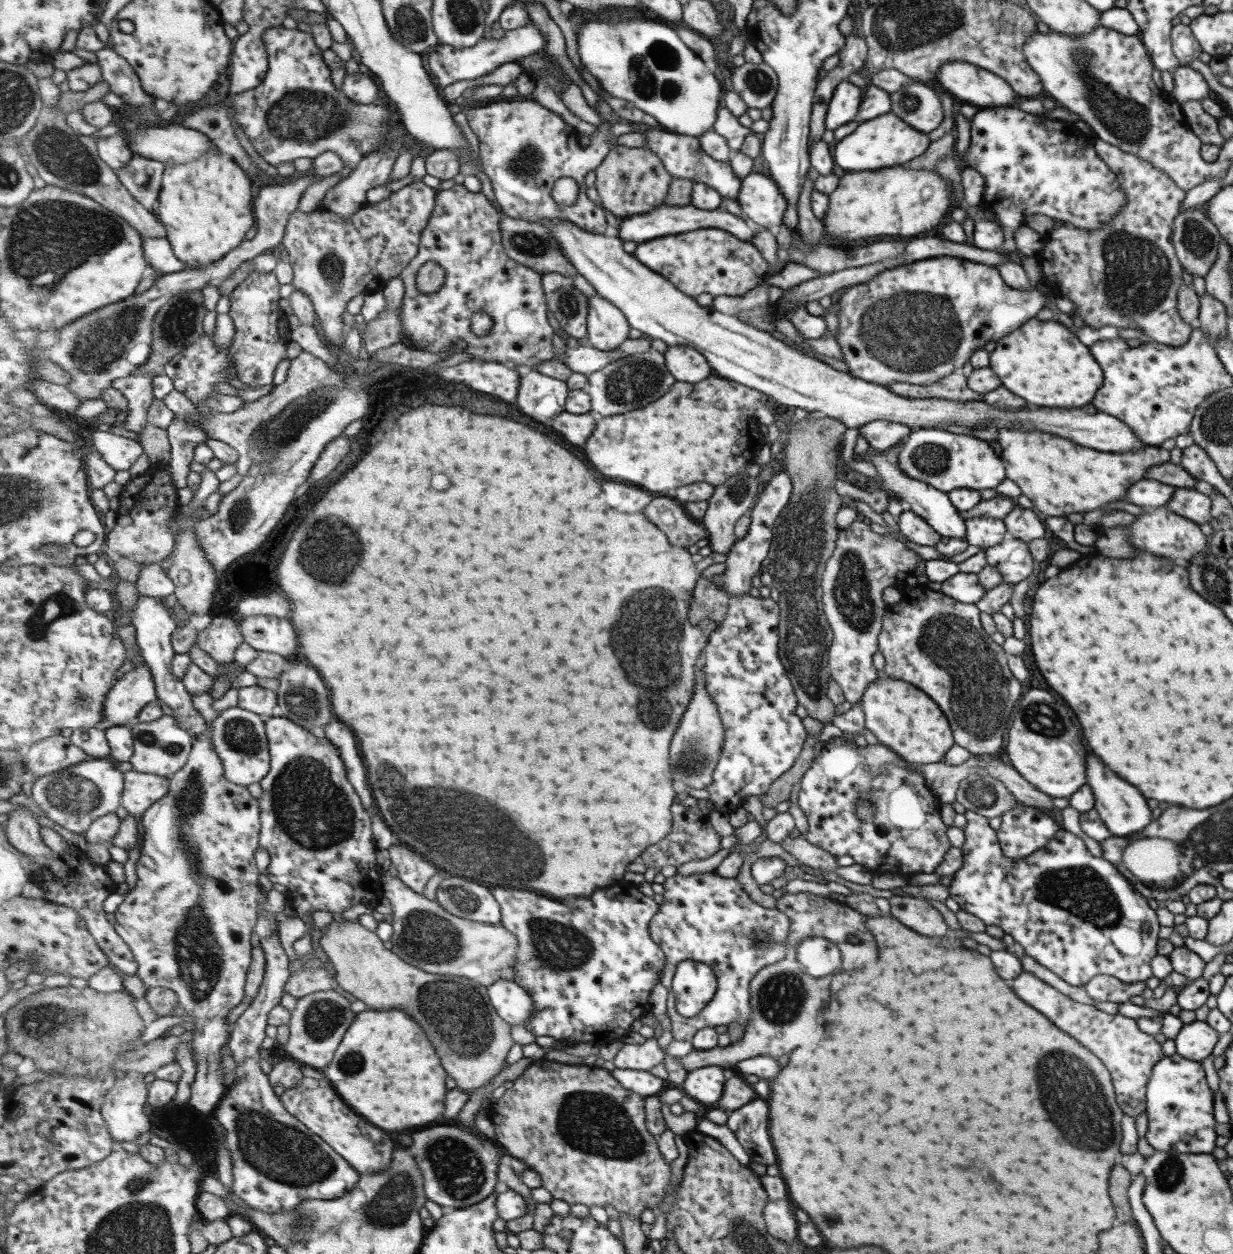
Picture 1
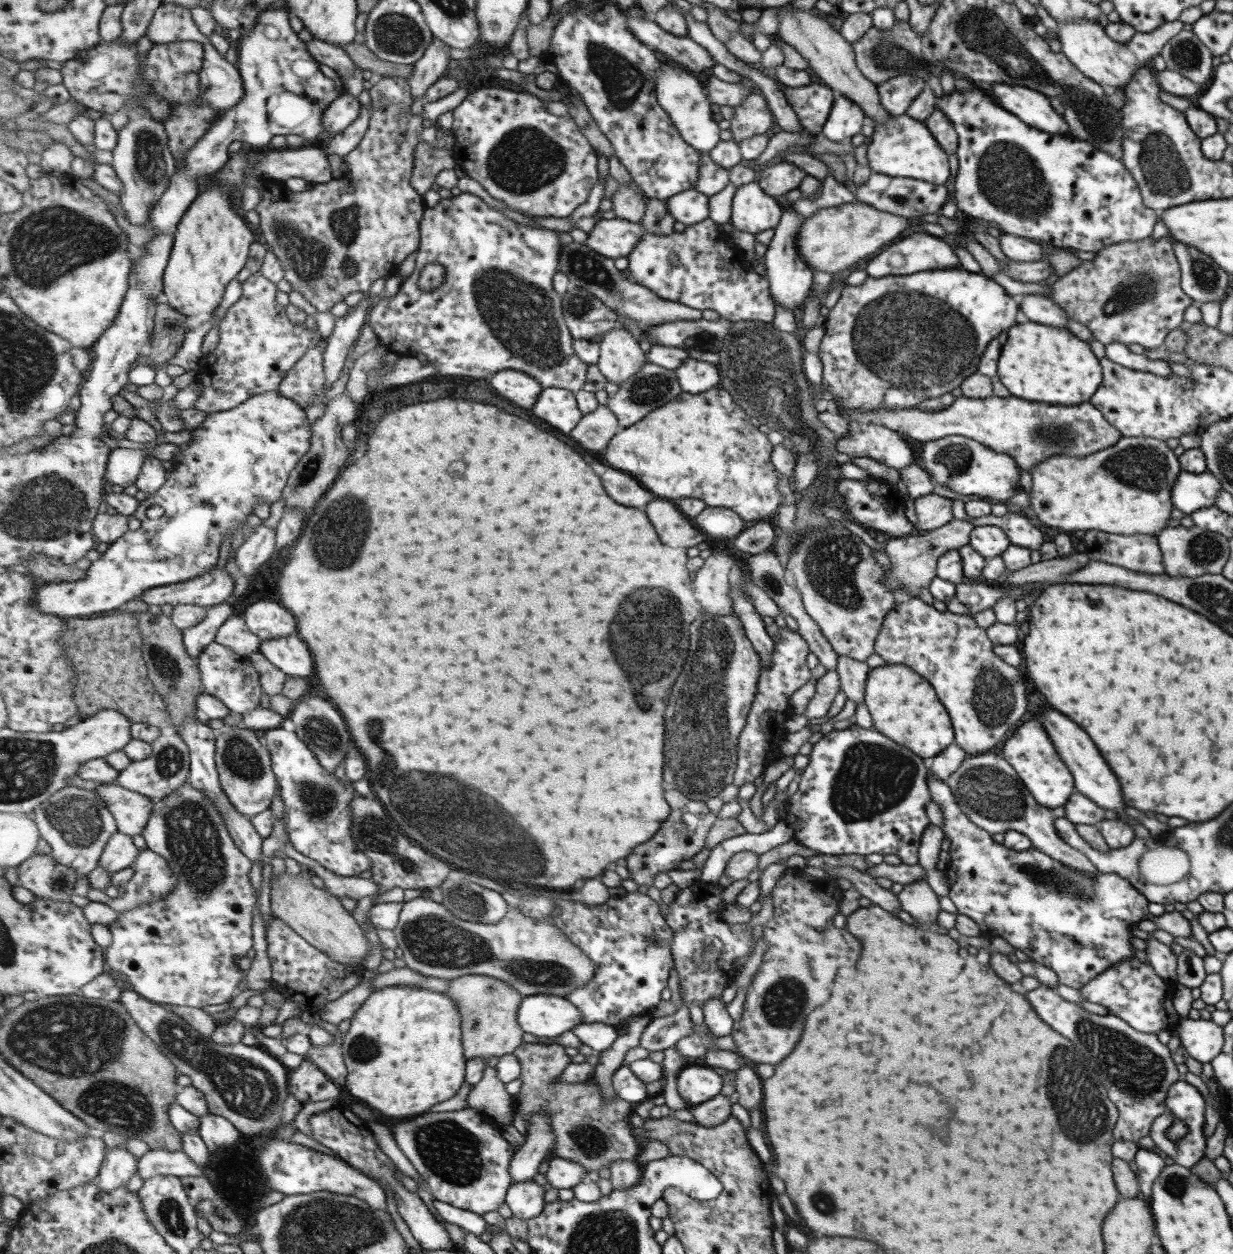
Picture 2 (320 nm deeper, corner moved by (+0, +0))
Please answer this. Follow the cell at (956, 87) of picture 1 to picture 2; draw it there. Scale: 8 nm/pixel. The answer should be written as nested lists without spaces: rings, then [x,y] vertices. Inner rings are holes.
[[[989,83],[982,86],[1003,110],[1015,115],[1023,124],[1052,136],[1069,135],[1067,123],[1051,108],[1044,94],[1019,85]]]

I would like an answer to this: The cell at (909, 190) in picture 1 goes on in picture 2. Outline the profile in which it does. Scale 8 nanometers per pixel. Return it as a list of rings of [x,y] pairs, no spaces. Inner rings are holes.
[[[846,202],[817,210],[803,219],[802,230],[797,234],[797,247],[812,271],[835,274],[853,266],[857,258],[863,260],[865,256],[875,254],[881,246],[899,236],[909,222],[905,217],[879,211],[869,204]]]

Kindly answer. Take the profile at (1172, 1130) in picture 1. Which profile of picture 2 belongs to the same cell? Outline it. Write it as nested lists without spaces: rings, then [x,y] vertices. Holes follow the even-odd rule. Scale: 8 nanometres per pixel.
[[[1177,1080],[1169,1086],[1163,1106],[1163,1113],[1151,1122],[1147,1136],[1174,1164],[1190,1169],[1204,1157],[1206,1137],[1203,1136],[1202,1128],[1205,1120],[1205,1100],[1191,1084]]]

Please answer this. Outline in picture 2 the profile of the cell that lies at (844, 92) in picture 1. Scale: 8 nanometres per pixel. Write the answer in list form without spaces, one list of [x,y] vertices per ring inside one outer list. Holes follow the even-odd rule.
[[[835,95],[822,133],[827,140],[844,142],[859,133],[863,124],[863,111],[854,102],[844,96]]]

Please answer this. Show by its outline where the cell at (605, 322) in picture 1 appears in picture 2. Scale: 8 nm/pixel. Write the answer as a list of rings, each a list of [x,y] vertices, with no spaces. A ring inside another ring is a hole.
[[[621,326],[603,335],[598,368],[609,380],[619,386],[637,375],[649,361],[639,341]]]

